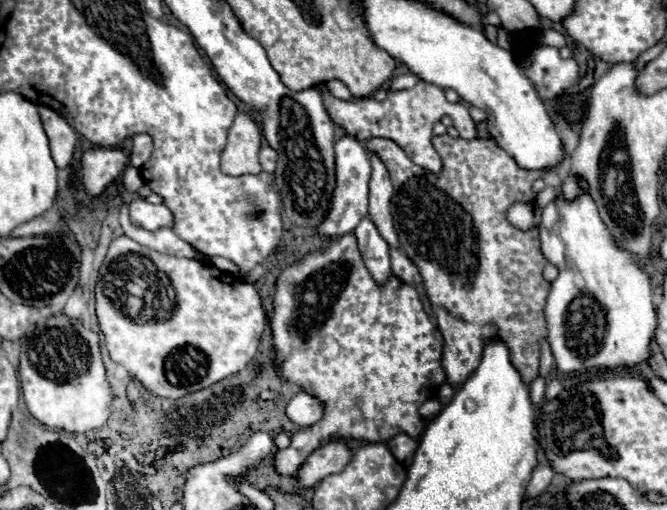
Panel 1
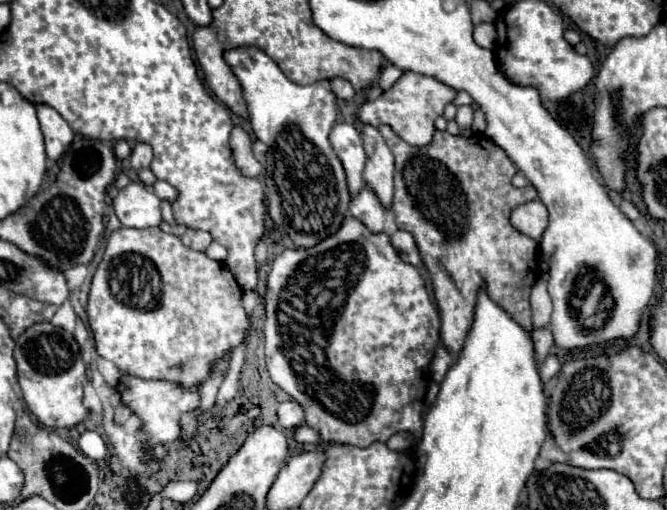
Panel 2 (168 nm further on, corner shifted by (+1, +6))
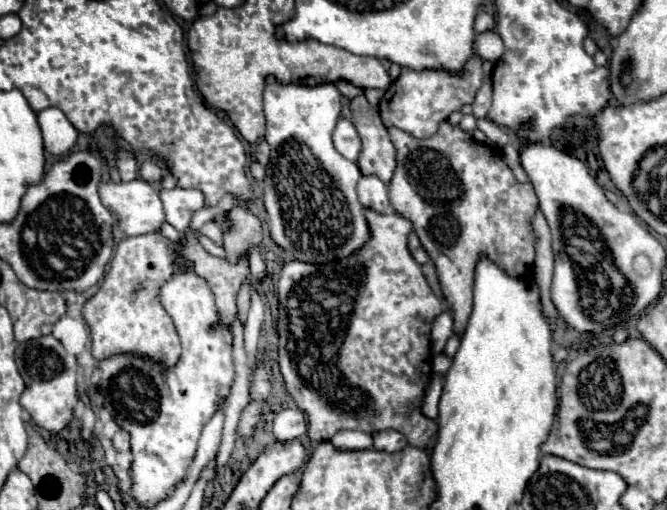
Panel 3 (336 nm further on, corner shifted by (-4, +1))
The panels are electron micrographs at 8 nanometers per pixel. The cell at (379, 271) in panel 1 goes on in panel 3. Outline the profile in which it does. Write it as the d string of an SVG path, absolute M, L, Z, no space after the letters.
M362 176L360 182L358 182L358 198L360 198L360 204L364 208L376 210L378 214L388 214L390 212L386 184L380 182L378 178Z

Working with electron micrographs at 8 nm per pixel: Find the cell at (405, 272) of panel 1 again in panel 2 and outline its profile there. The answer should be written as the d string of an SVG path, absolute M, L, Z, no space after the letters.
M395 231L395 233L391 235L391 243L393 243L393 247L397 249L397 253L401 255L403 261L407 261L407 263L411 263L411 265L415 265L415 267L421 265L419 249L417 249L415 239L413 239L411 233L407 233L407 231Z

